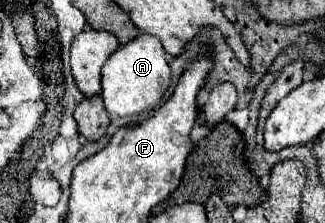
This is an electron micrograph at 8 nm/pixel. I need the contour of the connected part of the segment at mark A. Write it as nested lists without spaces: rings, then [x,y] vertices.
[[[138,35],[136,39],[128,41],[128,45],[120,45],[112,57],[104,63],[102,69],[102,99],[104,107],[110,115],[128,117],[152,109],[164,95],[170,85],[170,67],[168,55],[162,43],[154,35]]]

